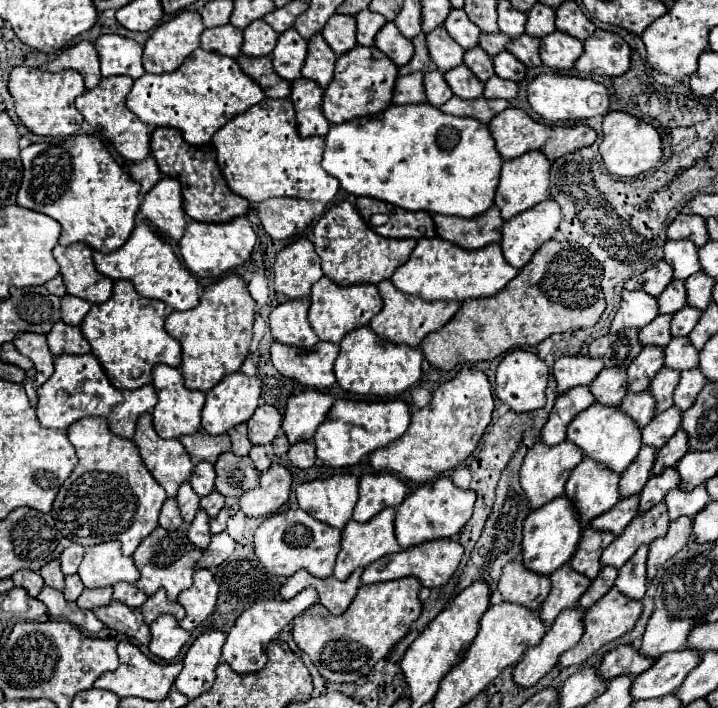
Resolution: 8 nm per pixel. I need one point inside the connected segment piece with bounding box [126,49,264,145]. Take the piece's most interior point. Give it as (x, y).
(207, 90)

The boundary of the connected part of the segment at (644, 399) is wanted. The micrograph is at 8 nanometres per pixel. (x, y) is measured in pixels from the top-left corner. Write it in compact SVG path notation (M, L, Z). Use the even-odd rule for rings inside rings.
M650 389L640 391L640 393L626 393L624 401L620 403L620 409L624 413L628 413L630 417L634 417L634 421L644 427L648 425L648 421L654 417L654 409L656 409L656 401L652 399Z

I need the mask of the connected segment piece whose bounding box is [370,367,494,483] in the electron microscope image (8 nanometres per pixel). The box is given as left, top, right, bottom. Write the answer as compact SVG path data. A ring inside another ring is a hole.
M462 367L454 379L442 383L432 401L412 413L406 433L390 445L370 453L370 465L378 471L394 471L414 483L426 483L462 463L478 445L484 429L492 421L494 397L488 377L474 367Z

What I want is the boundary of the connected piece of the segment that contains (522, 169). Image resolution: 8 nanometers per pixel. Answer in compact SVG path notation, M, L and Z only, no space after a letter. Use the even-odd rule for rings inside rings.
M530 151L524 153L518 159L506 159L502 163L502 175L500 175L500 185L494 197L494 203L498 205L502 219L508 221L514 215L538 205L540 201L548 199L548 187L550 187L550 161L546 159L544 153L540 151Z

